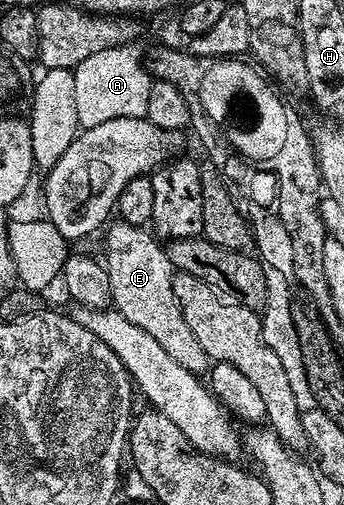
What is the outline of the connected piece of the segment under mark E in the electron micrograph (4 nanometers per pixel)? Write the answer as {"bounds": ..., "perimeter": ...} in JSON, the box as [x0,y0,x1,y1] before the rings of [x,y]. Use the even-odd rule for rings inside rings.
{"bounds":[104,221,208,372],"perimeter":[[[121,221],[111,222],[105,228],[105,235],[104,262],[108,281],[112,285],[110,298],[113,306],[124,317],[128,317],[132,325],[140,325],[144,333],[152,333],[152,337],[164,348],[164,353],[172,357],[172,361],[184,365],[184,369],[189,371],[205,372],[208,360],[204,349],[200,349],[200,341],[196,341],[192,329],[188,329],[188,321],[184,321],[172,293],[172,279],[176,270],[166,255],[166,247],[146,227]]]}

